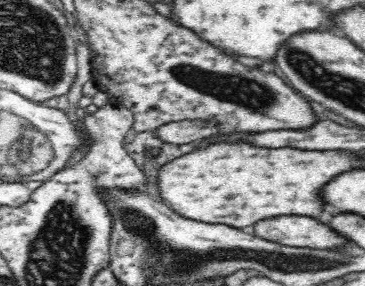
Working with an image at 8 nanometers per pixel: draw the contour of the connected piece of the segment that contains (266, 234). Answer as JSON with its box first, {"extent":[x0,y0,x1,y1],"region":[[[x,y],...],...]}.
{"extent":[252,217,342,249],"region":[[[276,217],[264,219],[252,225],[256,237],[286,245],[286,247],[300,247],[300,249],[336,249],[342,247],[342,241],[334,237],[326,229],[324,223],[318,223],[310,217]]]}

